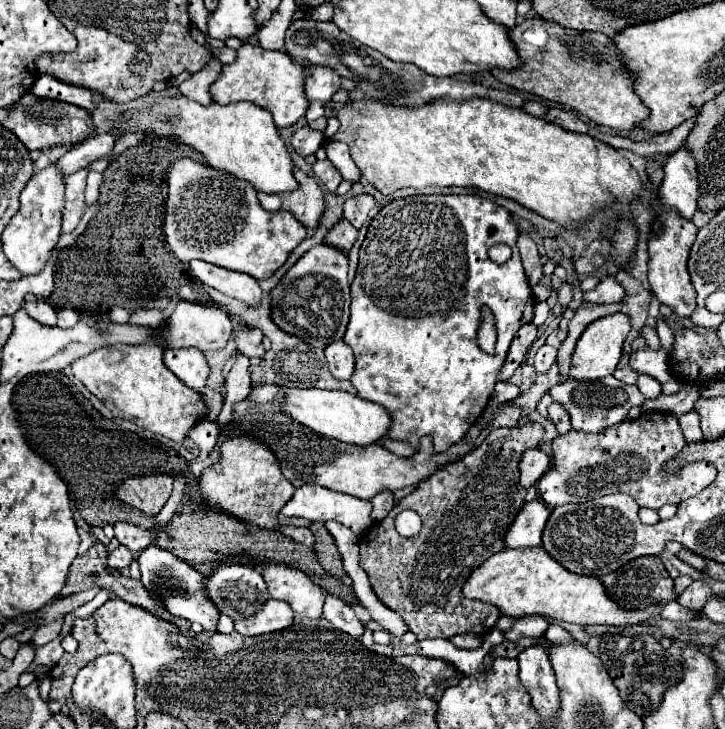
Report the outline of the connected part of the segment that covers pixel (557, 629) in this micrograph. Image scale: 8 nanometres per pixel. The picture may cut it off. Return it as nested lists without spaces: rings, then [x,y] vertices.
[[[549,624],[547,632],[545,632],[545,638],[547,638],[551,644],[563,644],[563,642],[575,640],[573,634],[571,634],[569,630],[565,630],[563,626],[559,626],[559,624]]]

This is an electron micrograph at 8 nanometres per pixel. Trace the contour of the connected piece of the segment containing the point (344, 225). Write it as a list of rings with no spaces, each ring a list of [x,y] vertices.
[[[339,220],[339,224],[335,228],[329,230],[325,242],[343,250],[343,252],[349,252],[353,242],[357,240],[357,228],[353,228],[353,224],[349,224],[349,220]]]

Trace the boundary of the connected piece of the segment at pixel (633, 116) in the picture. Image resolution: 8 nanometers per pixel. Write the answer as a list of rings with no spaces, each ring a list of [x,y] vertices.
[[[539,16],[525,18],[509,30],[509,36],[525,64],[517,70],[493,70],[491,74],[503,84],[535,94],[551,104],[569,106],[579,116],[617,132],[639,130],[649,118],[649,110],[645,110],[645,104],[641,104],[639,96],[635,94],[635,76],[627,66],[623,66],[617,46],[609,36],[549,24]]]

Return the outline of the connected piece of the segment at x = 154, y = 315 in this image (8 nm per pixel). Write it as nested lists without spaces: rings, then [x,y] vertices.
[[[135,310],[129,318],[131,324],[143,324],[143,326],[151,326],[151,328],[159,328],[165,322],[165,316],[161,314],[161,310]]]

